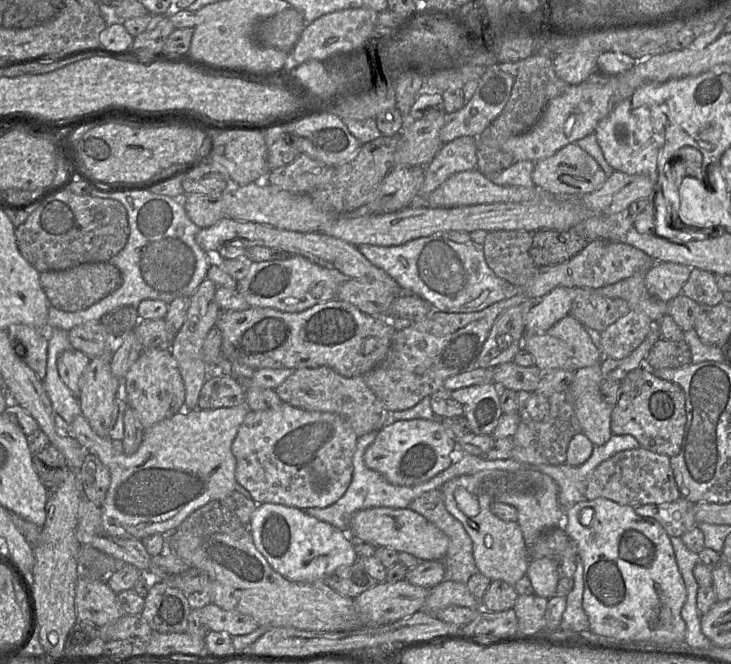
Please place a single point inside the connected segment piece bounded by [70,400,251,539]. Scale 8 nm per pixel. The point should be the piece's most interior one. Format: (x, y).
(184, 461)

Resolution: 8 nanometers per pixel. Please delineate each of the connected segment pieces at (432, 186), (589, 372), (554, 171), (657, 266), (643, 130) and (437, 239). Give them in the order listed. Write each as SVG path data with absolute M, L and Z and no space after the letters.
M462 136L443 144L434 158L427 164L427 174L418 195L428 197L452 175L477 168L476 138Z
M600 364L576 370L569 392L581 432L595 445L606 443L612 435L612 407L600 394L602 383Z
M575 143L568 144L552 156L533 163L533 184L553 196L573 196L591 193L605 183L607 175L596 161Z
M655 262L645 274L645 286L649 293L664 302L670 302L682 293L692 267L673 263Z
M623 100L599 122L593 135L605 160L614 171L656 179L658 175L656 160L664 145L664 137L661 132L656 130L649 109L646 107L634 108L630 100Z
M441 236L422 237L399 246L360 245L357 249L373 265L393 278L402 290L423 298L441 312L478 312L496 302L512 297L520 289L494 275L479 247L473 244L456 243Z

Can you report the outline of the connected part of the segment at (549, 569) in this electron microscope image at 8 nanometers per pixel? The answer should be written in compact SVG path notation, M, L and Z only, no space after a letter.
M530 557L526 576L538 596L549 599L556 594L559 580L557 561Z

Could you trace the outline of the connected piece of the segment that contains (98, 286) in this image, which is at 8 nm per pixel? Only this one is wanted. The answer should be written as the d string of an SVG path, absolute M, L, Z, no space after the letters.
M90 262L65 270L40 273L40 281L50 304L62 311L85 310L115 292L122 284L119 269L110 262Z

